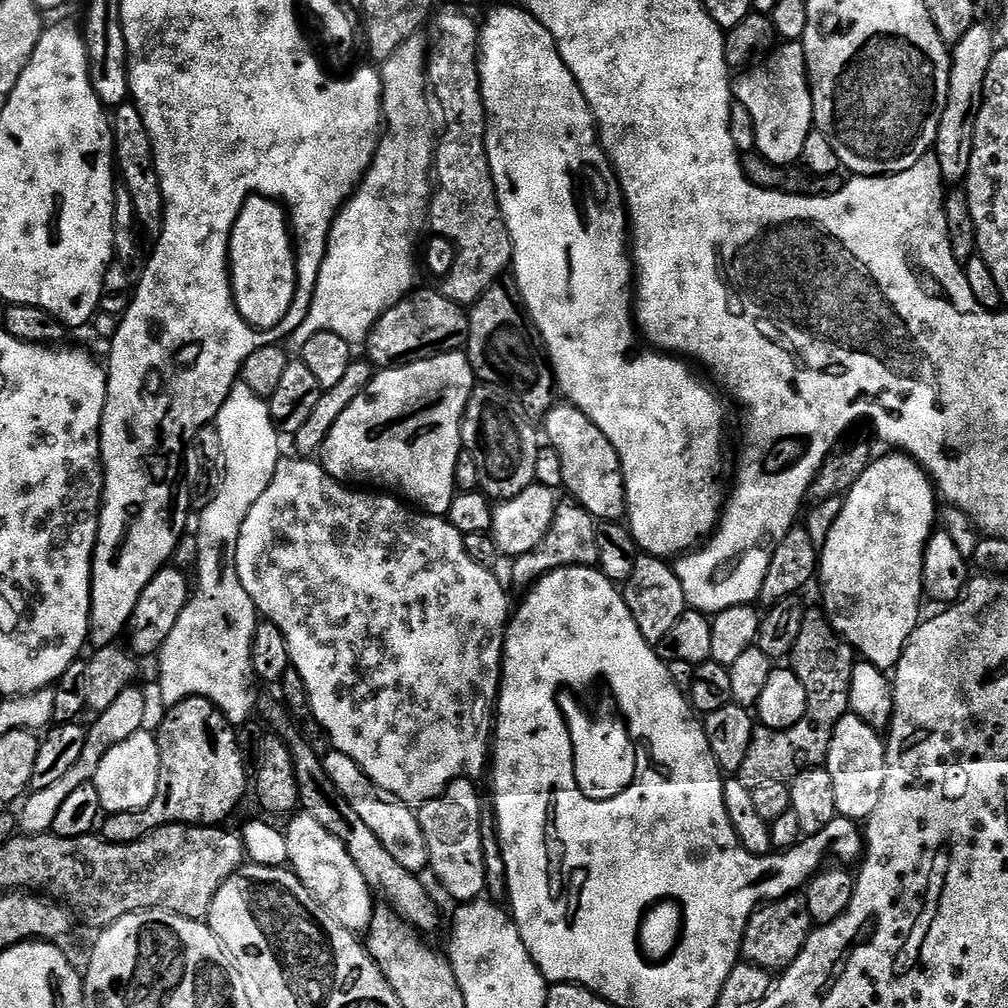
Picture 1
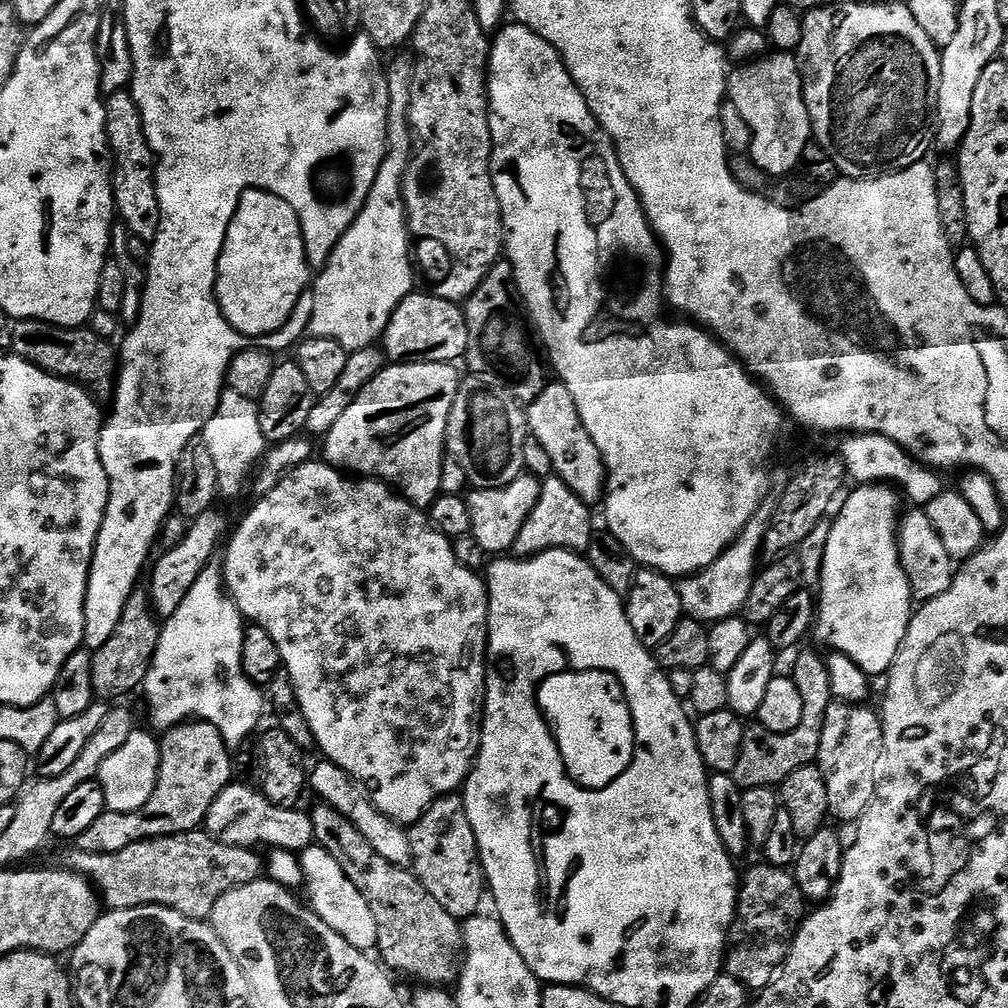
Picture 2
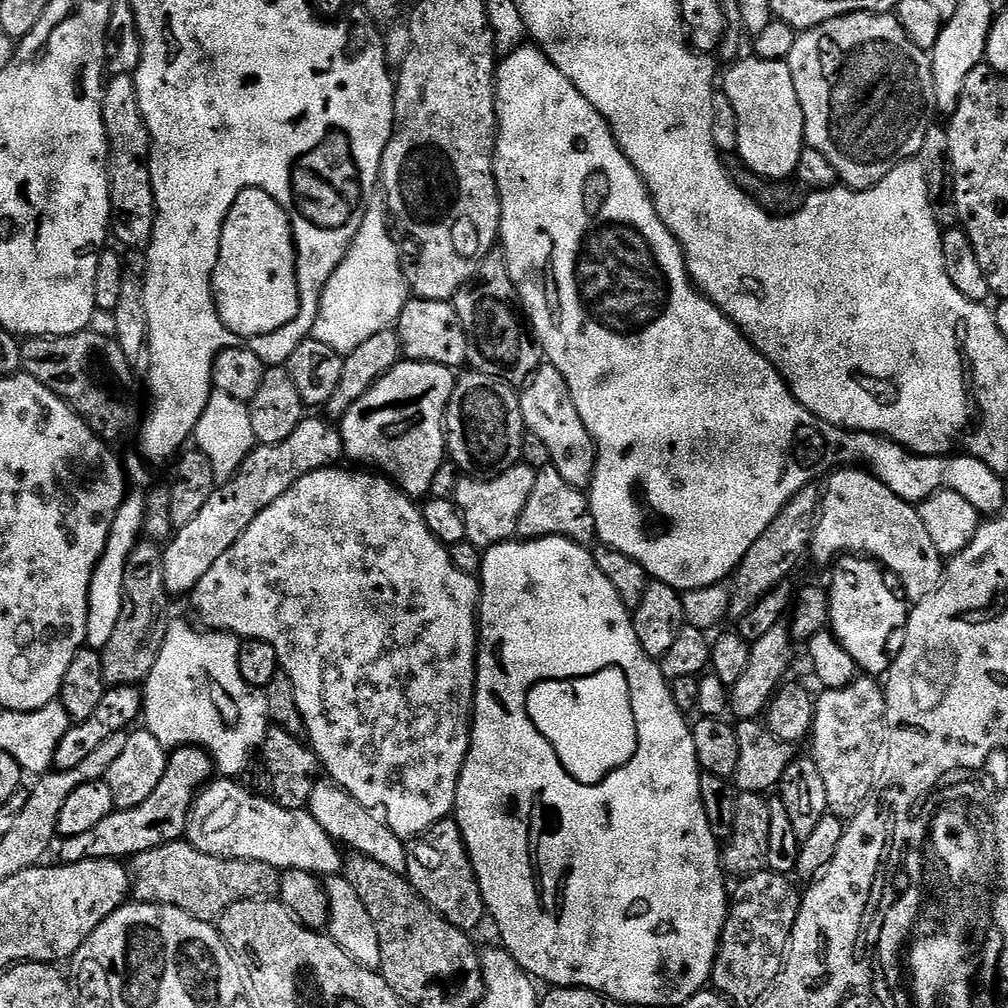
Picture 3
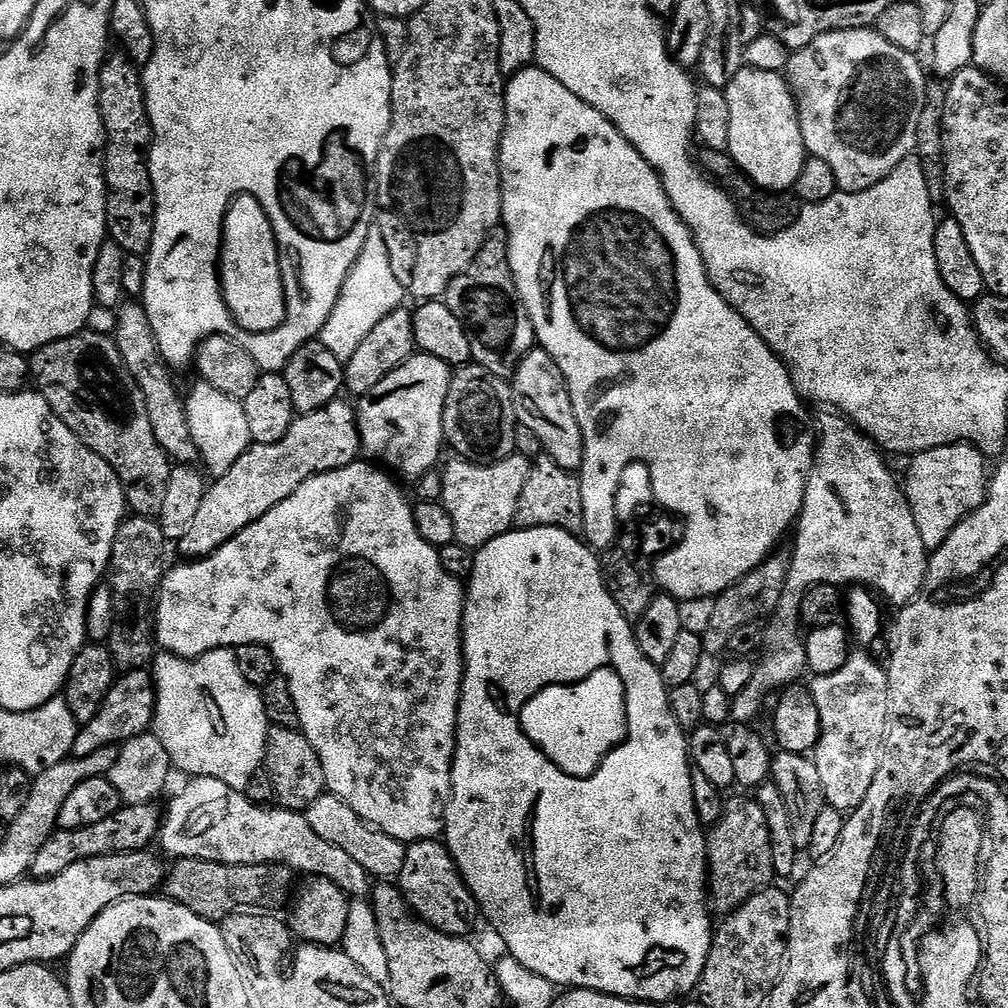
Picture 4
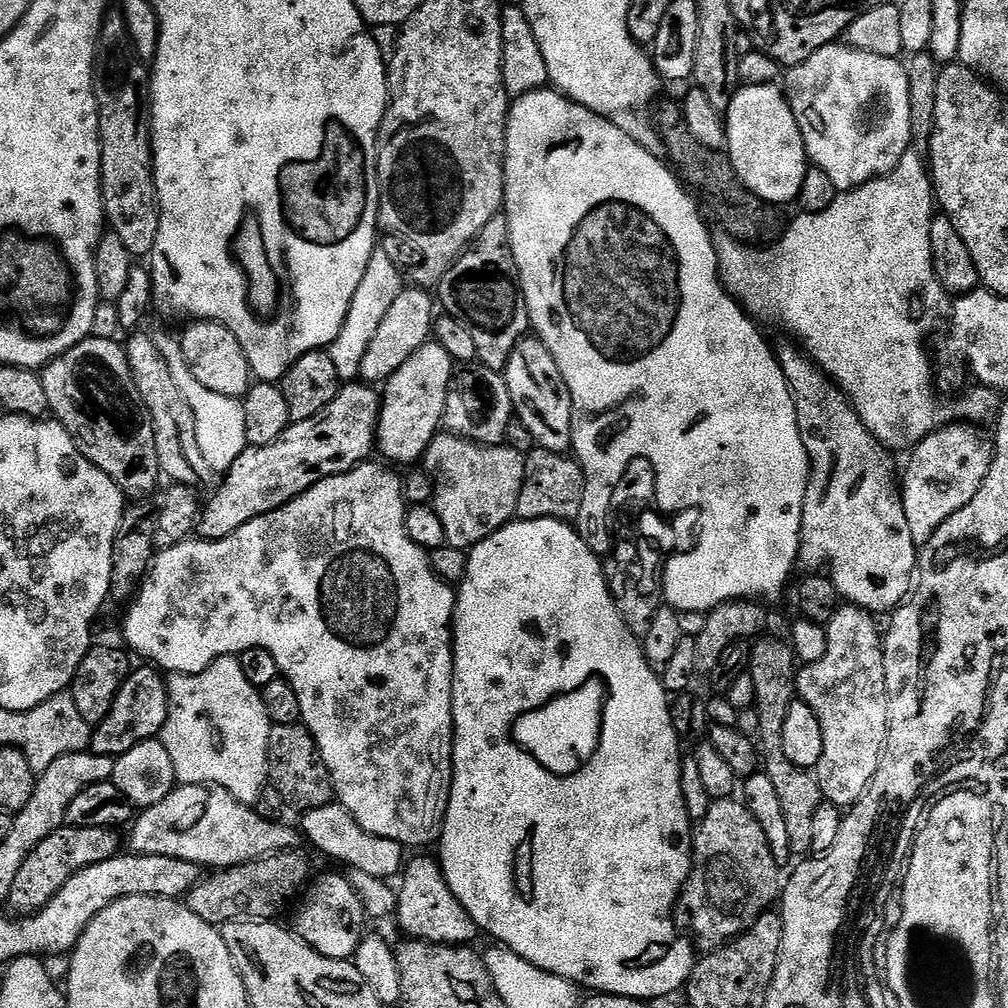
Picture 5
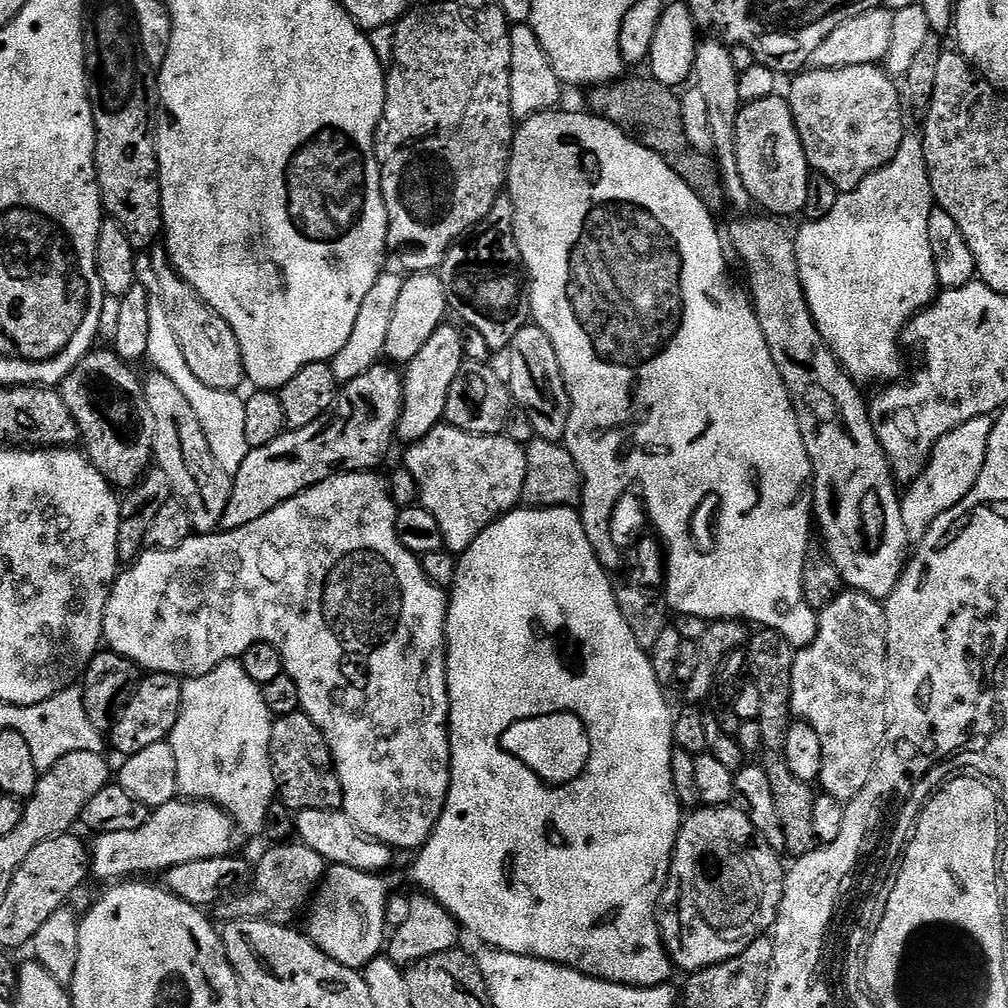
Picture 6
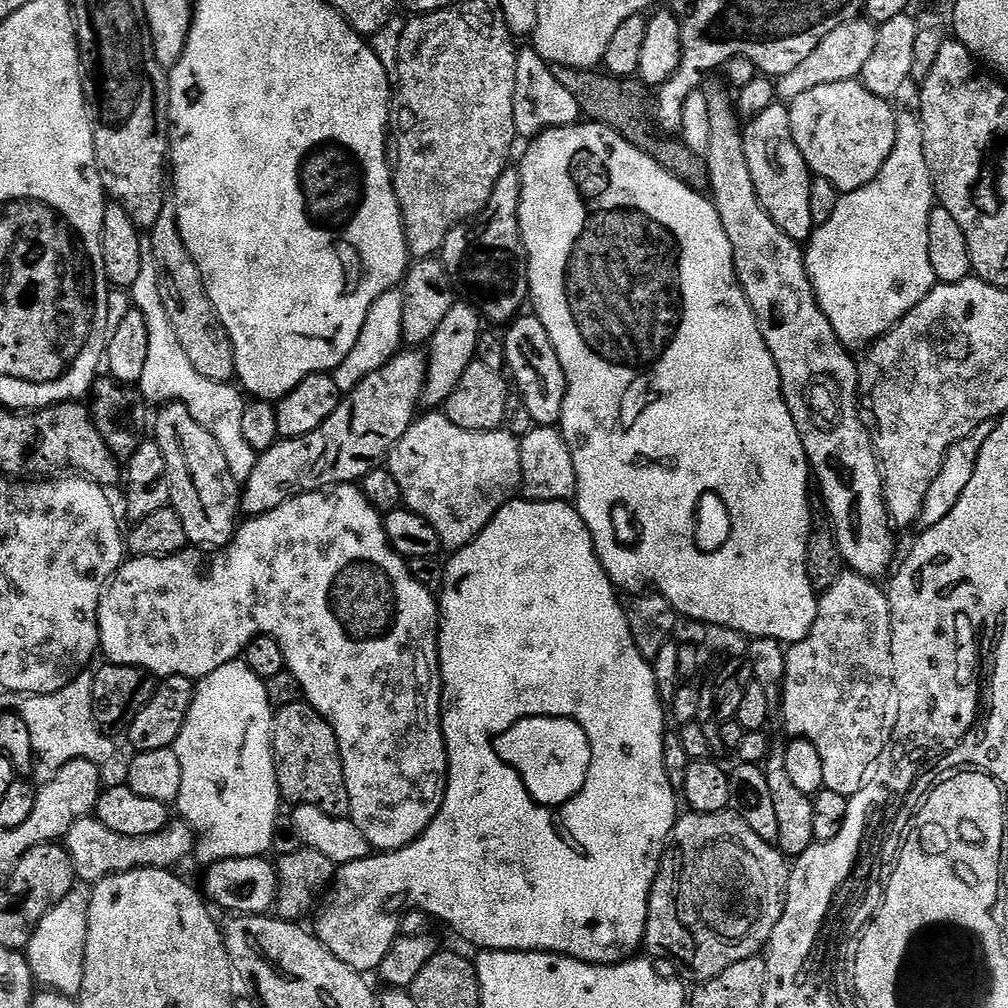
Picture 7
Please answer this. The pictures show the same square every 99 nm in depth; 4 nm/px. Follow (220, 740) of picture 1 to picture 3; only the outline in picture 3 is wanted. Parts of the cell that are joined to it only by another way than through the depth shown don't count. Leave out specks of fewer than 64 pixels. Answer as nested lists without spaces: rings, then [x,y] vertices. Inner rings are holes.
[[[191,746],[175,749],[169,755],[166,774],[162,774],[162,782],[158,782],[154,794],[150,794],[146,802],[133,808],[116,808],[91,830],[61,839],[59,863],[73,864],[83,860],[123,861],[163,844],[185,839],[192,803],[213,776],[214,765],[210,752]]]

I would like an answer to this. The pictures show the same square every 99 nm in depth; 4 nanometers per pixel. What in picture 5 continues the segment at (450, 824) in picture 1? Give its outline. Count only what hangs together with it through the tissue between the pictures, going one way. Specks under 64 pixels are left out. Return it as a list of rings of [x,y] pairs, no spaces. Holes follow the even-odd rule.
[[[416,854],[416,856],[407,861],[402,869],[402,879],[398,884],[398,895],[396,897],[395,919],[400,919],[400,928],[405,933],[405,937],[414,940],[424,940],[427,944],[451,944],[453,946],[468,946],[473,942],[472,939],[478,936],[478,929],[474,918],[470,918],[470,914],[466,914],[466,910],[462,906],[462,902],[458,902],[458,898],[454,898],[454,890],[450,890],[450,886],[444,877],[444,871],[440,869],[439,859],[428,856],[420,856],[424,854]]]

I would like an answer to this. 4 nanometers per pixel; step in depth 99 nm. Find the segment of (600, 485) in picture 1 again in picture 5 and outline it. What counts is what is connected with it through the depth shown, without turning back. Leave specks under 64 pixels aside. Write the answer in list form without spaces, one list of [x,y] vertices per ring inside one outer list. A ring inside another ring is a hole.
[[[525,335],[514,346],[504,369],[504,381],[508,384],[512,411],[526,430],[530,430],[533,445],[551,452],[572,452],[572,403],[570,390],[562,378],[562,370],[558,370],[558,362],[550,354],[550,350],[535,335]]]

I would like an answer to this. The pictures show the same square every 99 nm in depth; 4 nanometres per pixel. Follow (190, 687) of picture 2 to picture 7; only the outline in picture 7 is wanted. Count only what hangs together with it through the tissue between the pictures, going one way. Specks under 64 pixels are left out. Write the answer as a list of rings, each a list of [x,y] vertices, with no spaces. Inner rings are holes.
[[[237,658],[231,660],[229,664],[223,664],[212,670],[209,676],[203,677],[195,685],[192,701],[190,702],[190,710],[186,714],[186,722],[182,726],[182,730],[178,734],[175,742],[175,750],[178,754],[178,766],[182,768],[182,790],[178,794],[178,798],[174,802],[174,808],[180,811],[179,819],[187,824],[189,828],[194,830],[195,859],[200,859],[204,866],[217,864],[219,860],[226,858],[250,858],[251,856],[264,856],[267,848],[271,846],[272,839],[276,836],[276,815],[280,812],[280,804],[282,805],[282,797],[280,795],[280,787],[276,781],[276,767],[274,766],[274,758],[272,757],[272,717],[274,709],[271,702],[266,698],[266,683],[258,678],[258,674],[254,674],[254,670],[250,670],[250,666],[246,666],[243,659]]]

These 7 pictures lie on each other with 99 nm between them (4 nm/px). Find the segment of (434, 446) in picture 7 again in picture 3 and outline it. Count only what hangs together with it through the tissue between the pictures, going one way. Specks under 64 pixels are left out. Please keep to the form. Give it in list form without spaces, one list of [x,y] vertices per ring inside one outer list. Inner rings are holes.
[[[521,462],[501,476],[461,478],[454,499],[466,522],[467,540],[481,550],[487,550],[495,544],[503,544],[513,539],[516,536],[518,518],[522,518],[522,510],[526,510],[526,502],[530,499],[530,494],[534,494],[536,473],[537,469]]]

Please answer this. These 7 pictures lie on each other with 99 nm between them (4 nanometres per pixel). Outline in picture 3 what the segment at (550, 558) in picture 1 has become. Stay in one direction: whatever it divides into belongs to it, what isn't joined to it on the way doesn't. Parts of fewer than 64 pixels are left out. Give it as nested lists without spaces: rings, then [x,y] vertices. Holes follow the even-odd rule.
[[[549,466],[539,469],[534,482],[534,494],[530,494],[530,499],[526,502],[526,510],[522,510],[522,518],[518,518],[516,536],[520,540],[564,536],[576,544],[591,545],[596,540],[596,527],[587,495],[581,489],[570,486],[570,482],[566,482],[566,478],[562,478],[562,474],[558,474],[556,468]]]

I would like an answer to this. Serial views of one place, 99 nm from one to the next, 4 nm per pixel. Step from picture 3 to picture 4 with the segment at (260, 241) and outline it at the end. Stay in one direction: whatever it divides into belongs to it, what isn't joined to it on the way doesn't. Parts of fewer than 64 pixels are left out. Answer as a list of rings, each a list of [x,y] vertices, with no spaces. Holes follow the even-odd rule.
[[[248,193],[237,196],[228,208],[218,267],[224,301],[240,328],[266,333],[284,324],[287,308],[276,235],[265,208]]]

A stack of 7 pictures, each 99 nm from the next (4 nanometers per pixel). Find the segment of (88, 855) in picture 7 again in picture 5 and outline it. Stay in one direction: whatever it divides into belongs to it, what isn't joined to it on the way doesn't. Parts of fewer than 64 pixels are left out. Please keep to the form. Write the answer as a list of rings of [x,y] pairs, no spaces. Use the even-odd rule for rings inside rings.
[[[180,784],[162,802],[143,809],[135,817],[126,844],[138,856],[182,858],[208,870],[223,870],[295,849],[299,845],[296,843],[301,843],[301,833],[295,827],[275,824],[256,811],[255,807],[238,802],[234,794],[211,784]]]

